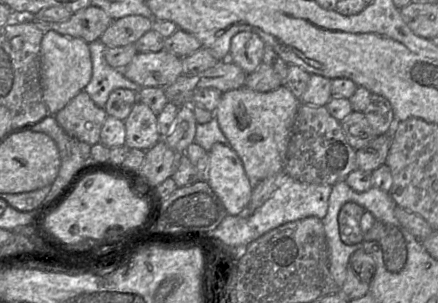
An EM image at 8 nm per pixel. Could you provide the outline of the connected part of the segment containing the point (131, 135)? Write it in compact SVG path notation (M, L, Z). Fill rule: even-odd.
M137 101L124 120L125 145L130 149L149 150L162 137L158 131L157 116L146 104Z

